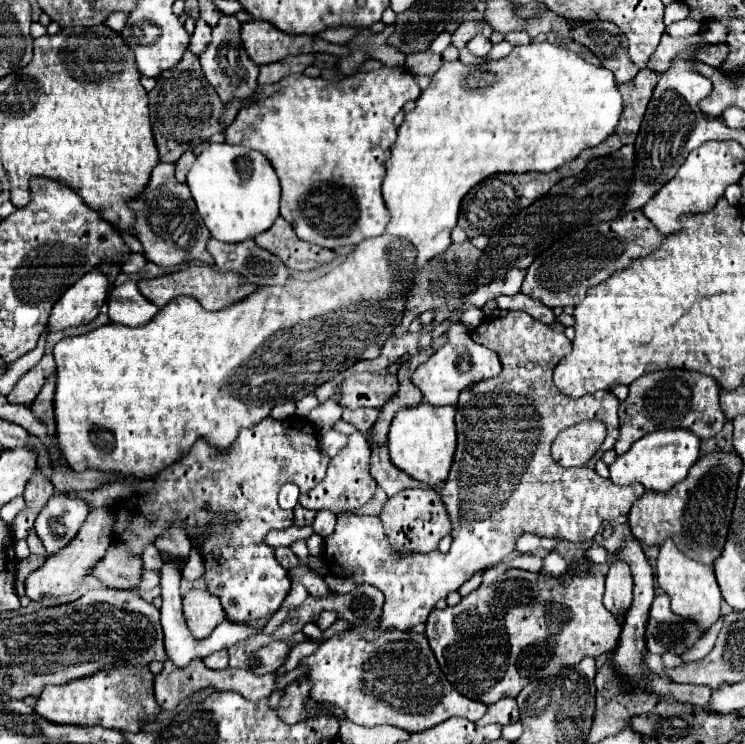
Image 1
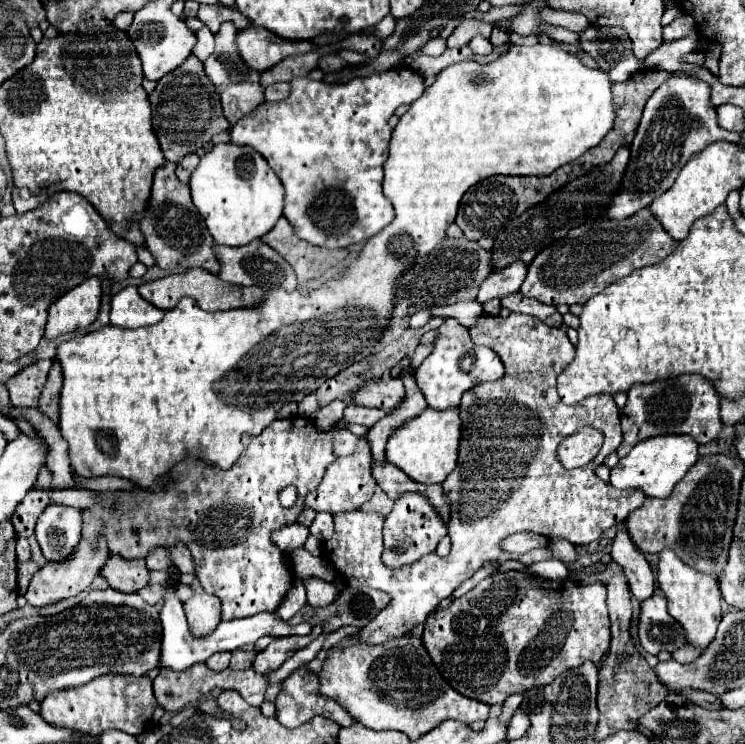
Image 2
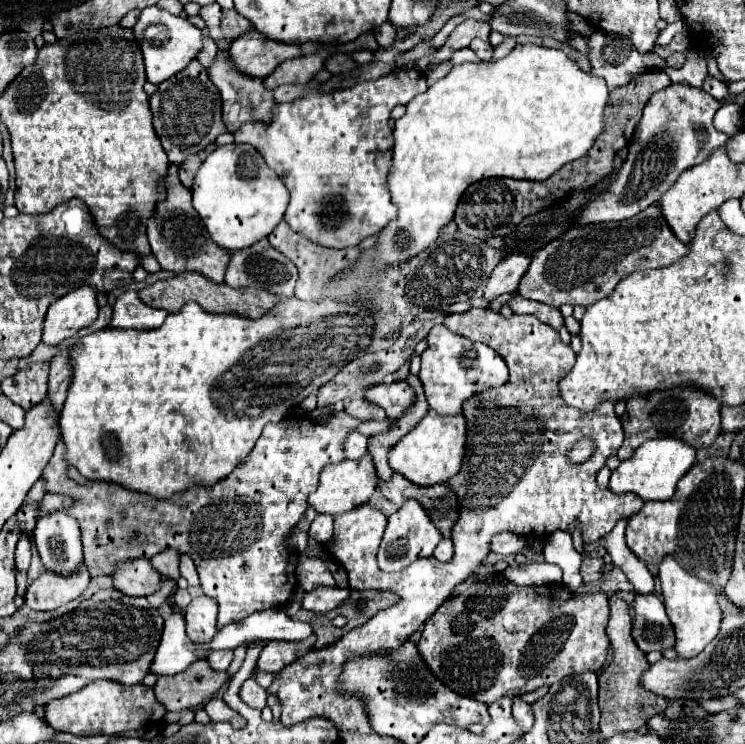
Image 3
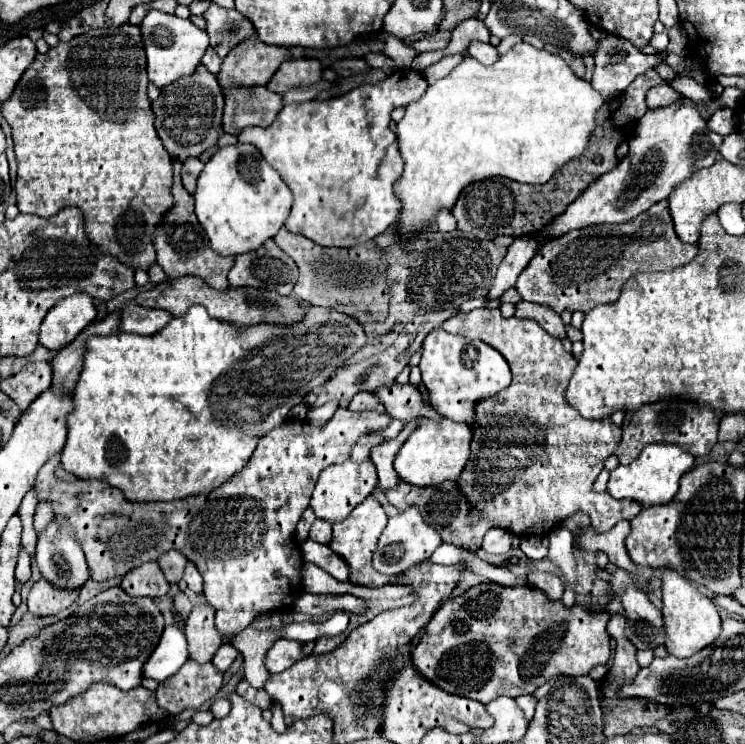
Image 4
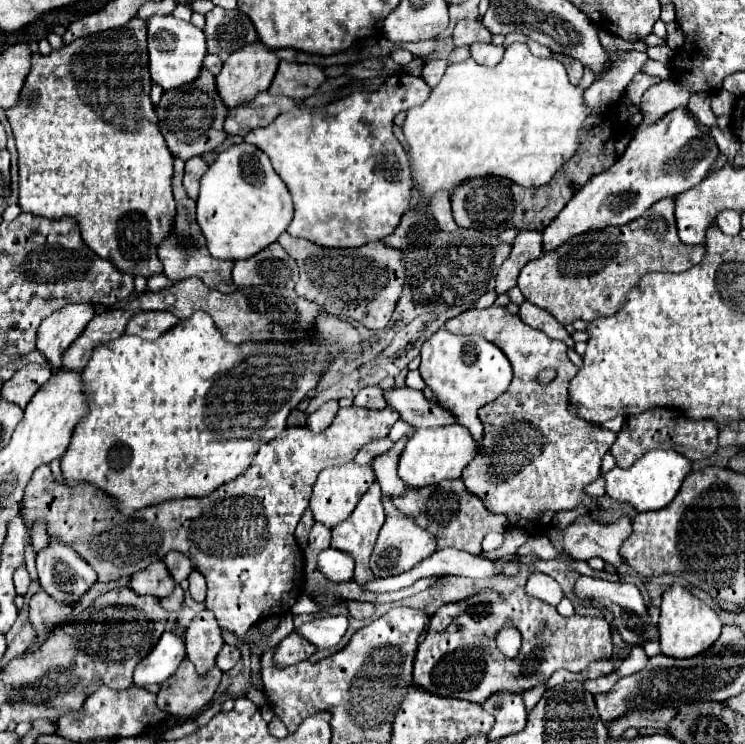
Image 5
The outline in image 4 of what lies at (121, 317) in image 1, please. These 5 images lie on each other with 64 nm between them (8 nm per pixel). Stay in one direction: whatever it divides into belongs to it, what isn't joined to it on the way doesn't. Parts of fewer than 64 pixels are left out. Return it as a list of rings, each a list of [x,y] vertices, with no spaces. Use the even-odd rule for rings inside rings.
[[[130,300],[122,308],[120,330],[130,332],[130,334],[140,334],[140,336],[154,336],[170,320],[172,320],[170,312],[152,310],[152,308],[140,308],[140,306],[136,306],[134,300]]]

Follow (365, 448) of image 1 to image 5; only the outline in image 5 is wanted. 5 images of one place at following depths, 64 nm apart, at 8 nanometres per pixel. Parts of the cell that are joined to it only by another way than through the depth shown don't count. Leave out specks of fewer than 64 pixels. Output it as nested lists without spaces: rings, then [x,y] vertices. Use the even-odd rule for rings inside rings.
[[[356,462],[324,468],[318,474],[318,480],[314,484],[312,498],[310,498],[310,510],[314,514],[314,520],[328,526],[328,528],[334,528],[336,524],[340,524],[342,520],[346,520],[352,514],[360,496],[370,488],[370,484],[374,480],[376,480],[374,470],[370,466],[358,466]]]

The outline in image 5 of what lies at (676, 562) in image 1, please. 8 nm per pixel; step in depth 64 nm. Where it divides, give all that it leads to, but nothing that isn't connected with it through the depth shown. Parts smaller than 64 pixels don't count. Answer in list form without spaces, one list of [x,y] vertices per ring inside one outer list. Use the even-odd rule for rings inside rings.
[[[670,586],[670,590],[664,592],[662,596],[662,606],[660,606],[660,620],[658,620],[658,630],[660,630],[660,650],[664,656],[672,658],[692,658],[708,650],[720,636],[722,624],[718,614],[702,600],[692,596],[684,586]]]

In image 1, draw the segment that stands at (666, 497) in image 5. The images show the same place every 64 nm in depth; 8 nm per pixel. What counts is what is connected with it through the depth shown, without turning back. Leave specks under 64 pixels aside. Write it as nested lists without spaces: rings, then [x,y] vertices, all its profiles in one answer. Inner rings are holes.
[[[656,430],[656,432],[640,438],[638,442],[634,442],[632,448],[624,456],[616,458],[616,462],[610,466],[610,480],[618,486],[628,486],[628,484],[640,482],[646,490],[668,492],[676,482],[686,478],[690,466],[698,460],[698,452],[700,452],[700,440],[692,432],[688,432],[688,430]]]

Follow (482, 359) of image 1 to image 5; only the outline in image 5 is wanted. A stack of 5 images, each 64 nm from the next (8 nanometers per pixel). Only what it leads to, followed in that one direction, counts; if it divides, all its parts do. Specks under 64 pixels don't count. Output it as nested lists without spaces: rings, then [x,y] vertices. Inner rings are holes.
[[[438,330],[424,342],[420,356],[420,374],[426,386],[434,390],[436,402],[444,404],[444,408],[452,408],[456,420],[470,430],[476,442],[480,442],[484,438],[484,426],[478,418],[478,410],[506,392],[512,382],[512,366],[506,354],[482,336],[456,336],[448,330]]]

